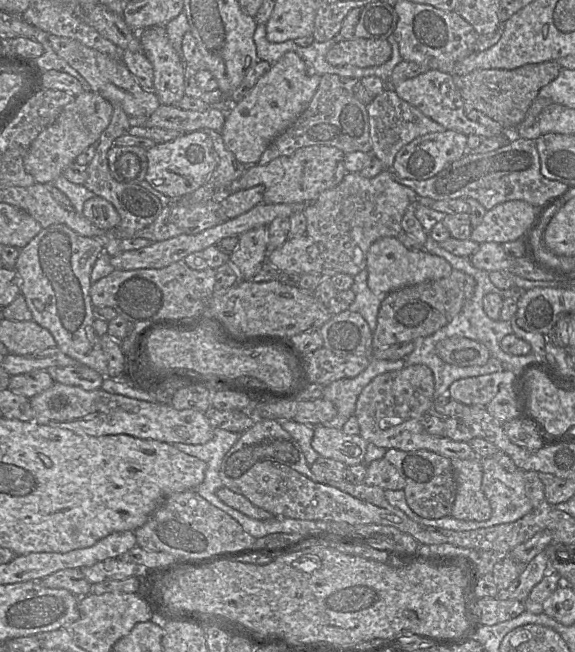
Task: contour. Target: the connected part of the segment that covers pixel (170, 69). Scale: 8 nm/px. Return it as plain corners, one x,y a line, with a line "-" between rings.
153,26
138,33
142,52
154,69
154,92
160,105
174,105
185,95
185,63
172,47
165,26

